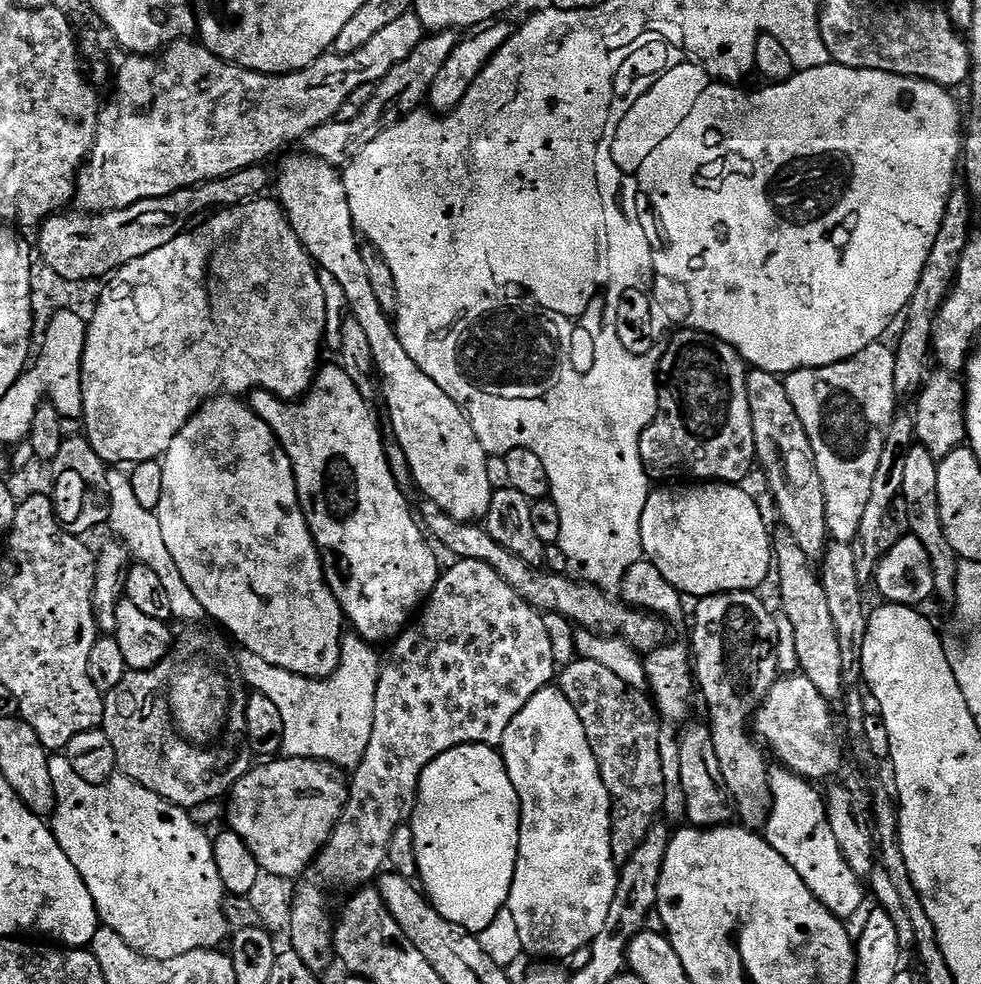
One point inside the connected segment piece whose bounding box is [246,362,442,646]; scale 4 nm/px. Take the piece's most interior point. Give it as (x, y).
(378, 564)

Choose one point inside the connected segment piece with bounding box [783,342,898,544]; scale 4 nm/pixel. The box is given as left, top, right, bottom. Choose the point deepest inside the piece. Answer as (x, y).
(847, 408)

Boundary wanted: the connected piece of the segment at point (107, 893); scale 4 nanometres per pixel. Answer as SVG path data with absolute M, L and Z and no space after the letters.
M49 755L48 765L50 766L50 782L54 786L54 798L56 799L56 811L50 817L50 827L58 846L62 846L62 850L66 850L66 858L70 858L70 862L74 862L74 870L78 870L86 890L90 890L90 898L94 898L94 906L100 915L101 925L114 930L114 934L118 934L118 938L122 938L126 942L126 946L130 946L138 954L155 960L178 958L178 954L190 954L190 950L199 948L219 949L220 943L223 940L225 943L230 936L230 927L228 928L230 916L224 910L226 893L222 886L222 878L218 875L218 866L214 862L213 837L207 836L196 825L196 820L192 817L195 815L189 809L179 808L177 804L172 804L166 798L146 790L146 786L134 782L126 775L114 774L105 784L91 784L74 771L74 766L70 766L67 755Z

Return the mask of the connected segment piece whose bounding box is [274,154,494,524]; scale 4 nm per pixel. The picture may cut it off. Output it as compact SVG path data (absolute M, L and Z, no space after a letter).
M307 154L299 155L283 157L285 160L280 164L280 177L277 180L275 177L274 180L274 192L275 188L277 192L275 195L304 249L309 252L321 269L329 271L337 278L342 290L345 291L347 311L351 319L356 320L358 326L362 326L362 330L366 333L366 339L370 342L370 351L374 354L378 380L382 385L382 400L384 396L384 404L388 407L388 420L392 423L393 434L396 435L393 437L395 443L400 444L402 450L405 451L412 471L413 485L416 488L420 487L420 492L424 495L423 499L427 503L438 506L450 518L463 524L483 521L490 510L490 498L494 491L490 486L490 478L486 474L488 453L485 452L482 442L478 442L466 414L452 401L450 394L446 394L446 390L442 390L442 386L438 386L434 378L422 374L414 358L406 354L396 333L393 317L384 312L378 303L378 298L374 295L374 286L370 282L370 277L366 275L362 240L350 214L350 202L344 185L344 176L336 173L339 171L335 164L327 164Z

